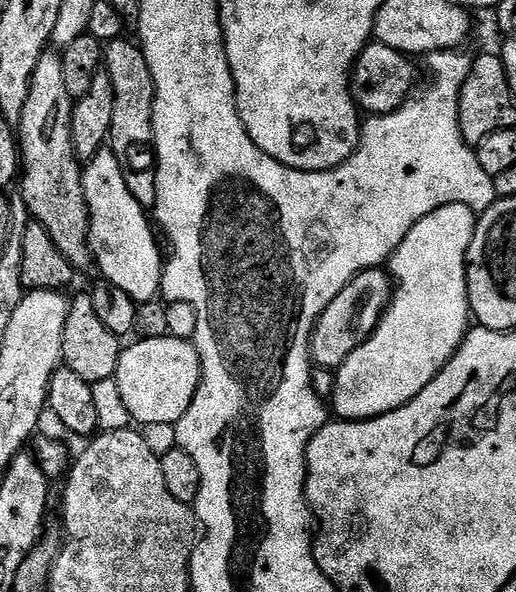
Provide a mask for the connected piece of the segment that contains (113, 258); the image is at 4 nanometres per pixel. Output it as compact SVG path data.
M103 147L97 156L86 163L83 187L90 214L88 246L96 265L99 264L101 276L127 292L137 304L154 301L162 291L165 260L161 256L148 211L129 191L125 172L110 147Z

